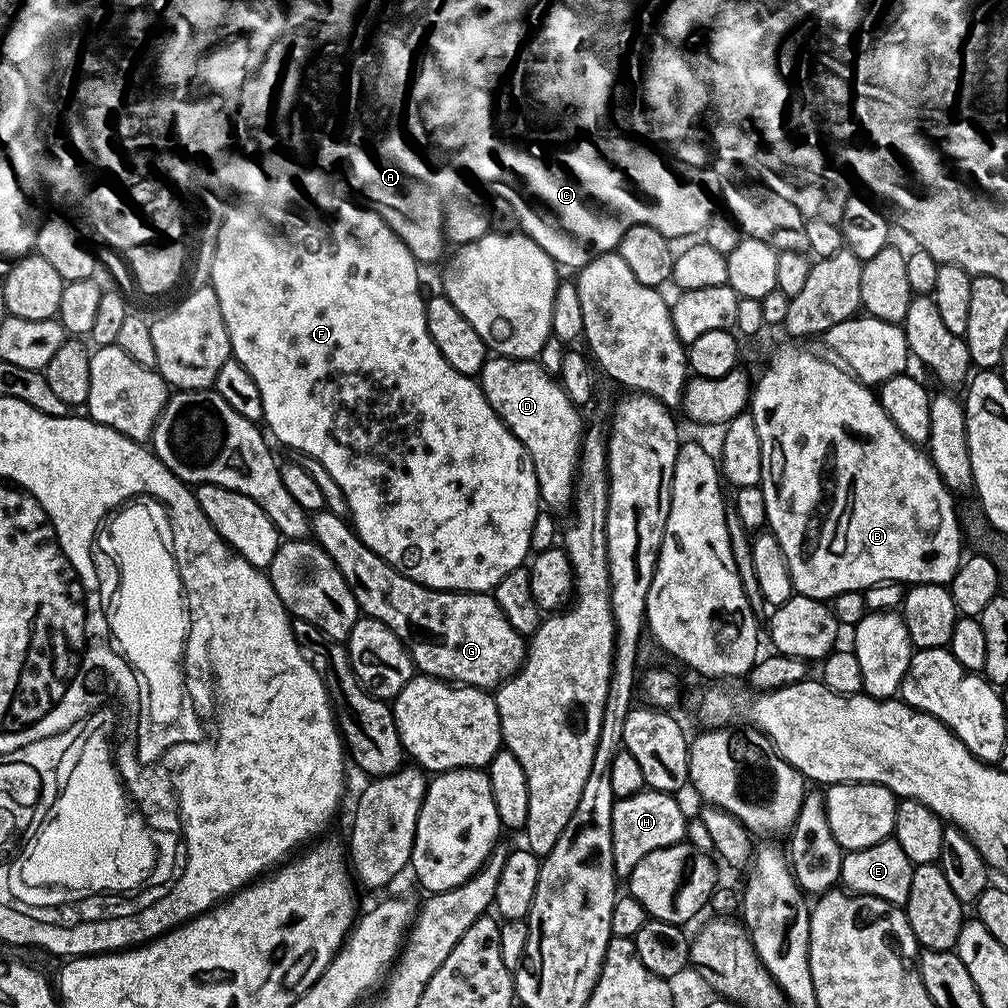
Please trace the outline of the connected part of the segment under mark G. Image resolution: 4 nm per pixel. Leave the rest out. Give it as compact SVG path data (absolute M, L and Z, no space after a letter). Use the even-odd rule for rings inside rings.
M321 510L311 517L310 532L315 543L338 566L342 578L350 586L361 613L382 621L404 644L405 650L412 653L412 663L417 673L425 676L437 676L458 684L468 684L471 688L495 689L513 676L524 663L526 640L516 633L514 626L506 622L506 614L498 602L487 592L438 592L427 588L404 576L397 568L390 566L374 550L370 550L356 535L351 523L345 517L336 516L327 510Z

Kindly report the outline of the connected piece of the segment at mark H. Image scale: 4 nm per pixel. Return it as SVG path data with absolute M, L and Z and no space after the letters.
M641 790L633 796L621 796L612 811L612 861L616 863L616 875L627 878L654 850L662 850L685 839L689 817L684 816L684 808L670 792Z

